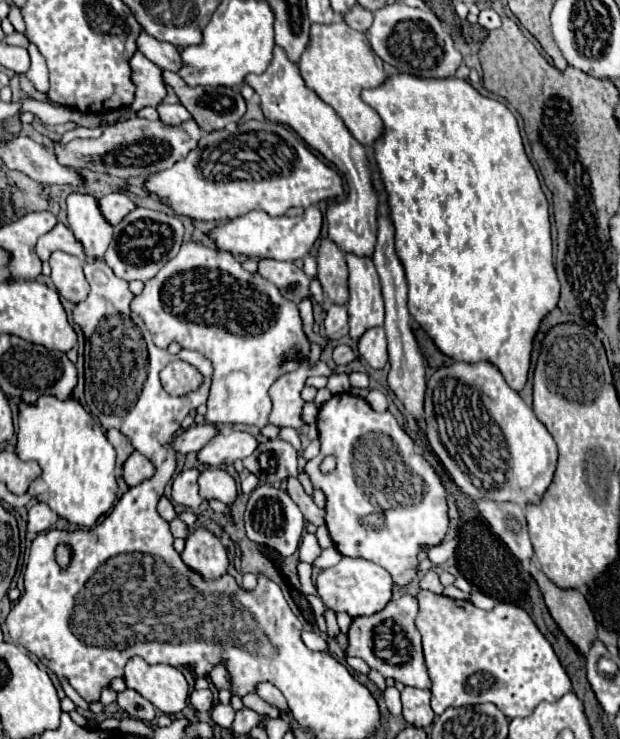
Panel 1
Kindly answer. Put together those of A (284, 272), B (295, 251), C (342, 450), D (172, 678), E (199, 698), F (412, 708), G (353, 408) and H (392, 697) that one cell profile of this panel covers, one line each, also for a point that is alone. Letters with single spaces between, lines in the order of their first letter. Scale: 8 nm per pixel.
A
B
C G
D
E
F
H

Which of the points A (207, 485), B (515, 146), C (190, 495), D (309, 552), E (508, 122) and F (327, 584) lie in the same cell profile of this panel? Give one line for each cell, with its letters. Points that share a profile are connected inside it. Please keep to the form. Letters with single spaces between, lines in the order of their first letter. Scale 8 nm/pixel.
A
B E
C
D
F

